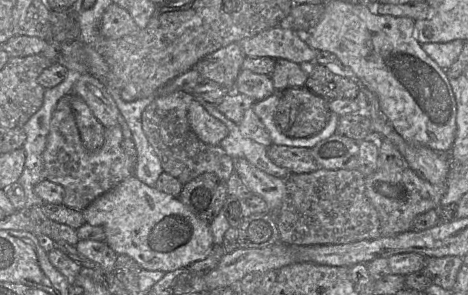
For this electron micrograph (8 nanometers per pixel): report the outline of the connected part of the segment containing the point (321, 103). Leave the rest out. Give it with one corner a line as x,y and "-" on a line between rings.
306,86
288,88
281,92
275,113
278,129
290,138
308,138
323,130
330,113
329,100
315,94

